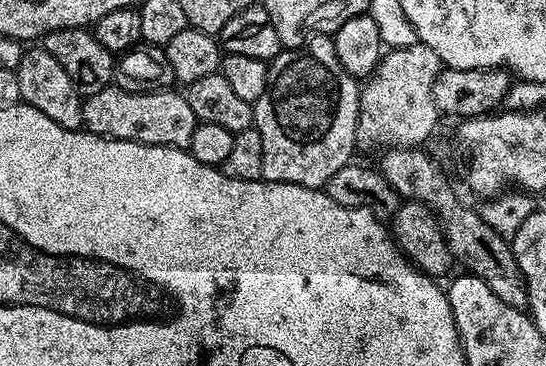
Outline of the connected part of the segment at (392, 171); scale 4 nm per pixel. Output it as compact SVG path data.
M412 146L387 149L386 155L376 162L377 169L381 171L384 180L392 184L399 199L420 201L435 212L451 254L467 273L484 280L488 288L508 307L526 310L529 307L527 286L519 271L511 243L490 228L477 209L468 208L460 200L438 167L437 160L424 151L425 149Z

